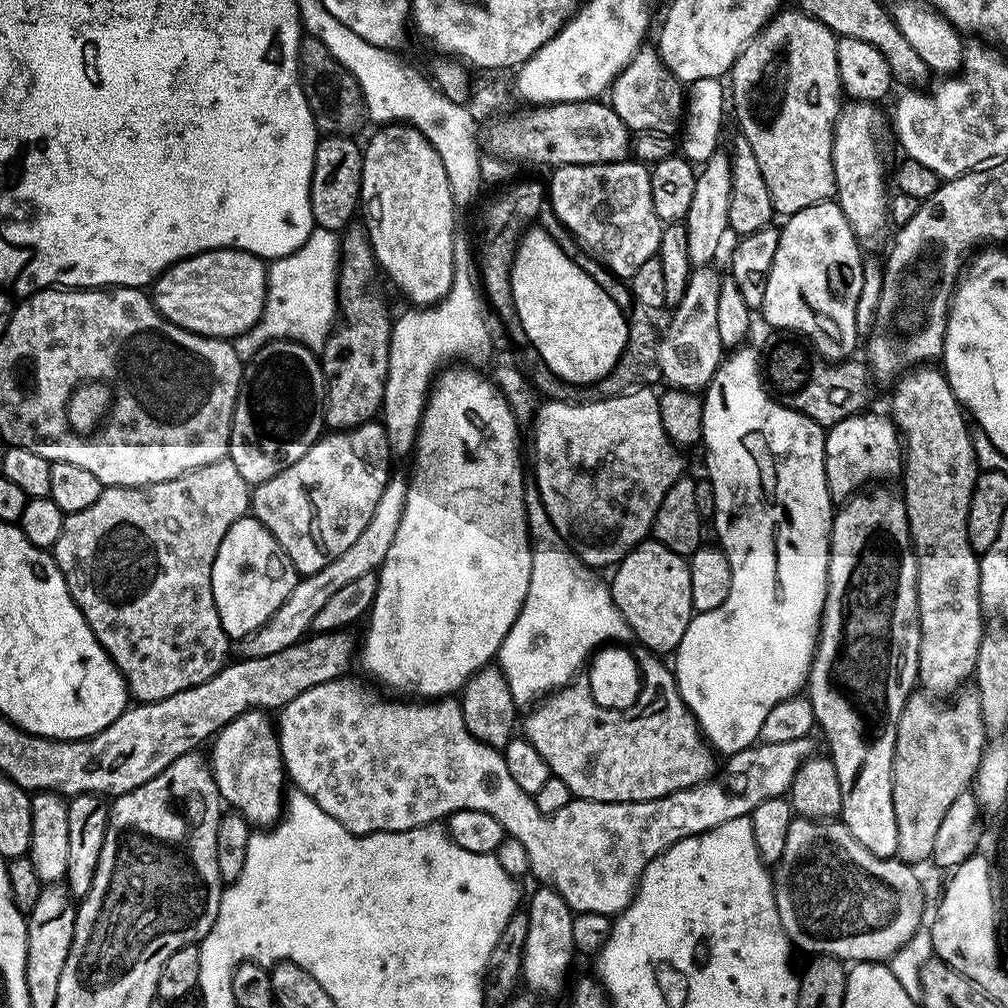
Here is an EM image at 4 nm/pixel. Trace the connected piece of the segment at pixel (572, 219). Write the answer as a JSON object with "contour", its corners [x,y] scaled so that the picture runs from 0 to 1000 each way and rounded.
{"contour":[[[616,161],[558,165],[547,174],[546,206],[604,271],[626,276],[637,260],[654,251],[657,219],[649,212],[645,171],[640,164]]]}

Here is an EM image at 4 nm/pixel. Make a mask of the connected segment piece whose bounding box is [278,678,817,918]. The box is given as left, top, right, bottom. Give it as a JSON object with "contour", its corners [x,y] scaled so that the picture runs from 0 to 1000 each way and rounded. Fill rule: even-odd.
{"contour":[[[345,674],[308,681],[308,685],[300,685],[296,692],[277,703],[278,747],[285,773],[308,788],[308,792],[327,808],[327,812],[339,815],[339,819],[352,829],[365,829],[369,825],[402,825],[420,817],[439,814],[454,804],[478,804],[494,812],[501,826],[514,831],[514,835],[522,839],[522,847],[526,847],[528,856],[527,868],[533,869],[537,878],[558,887],[568,906],[614,909],[631,888],[635,868],[650,849],[655,849],[674,833],[716,819],[716,815],[745,811],[747,804],[764,792],[781,791],[786,785],[788,768],[792,768],[794,761],[811,745],[805,729],[780,736],[754,736],[721,751],[720,758],[726,761],[730,786],[707,772],[688,782],[678,782],[664,790],[637,796],[589,796],[568,792],[550,809],[539,810],[531,793],[514,784],[514,776],[510,776],[506,764],[502,764],[499,745],[474,736],[474,732],[462,724],[455,693],[429,692],[424,696],[410,696],[405,692],[380,694],[372,687],[372,682],[364,683],[357,675]]]}

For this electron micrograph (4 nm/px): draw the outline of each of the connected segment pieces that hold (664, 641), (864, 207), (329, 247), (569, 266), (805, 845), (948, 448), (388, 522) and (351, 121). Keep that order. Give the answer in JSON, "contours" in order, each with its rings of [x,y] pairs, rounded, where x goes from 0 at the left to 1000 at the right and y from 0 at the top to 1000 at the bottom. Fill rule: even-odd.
{"contours":[[[[650,534],[638,536],[632,544],[625,547],[610,561],[611,567],[605,574],[607,592],[621,617],[625,621],[628,632],[636,635],[647,649],[659,649],[655,647],[670,648],[672,641],[677,637],[677,629],[681,629],[681,621],[685,621],[687,612],[687,590],[685,589],[685,565],[683,556],[680,553],[663,545]]],[[[845,99],[838,102],[833,108],[829,124],[827,125],[827,133],[825,134],[825,160],[827,161],[827,177],[829,178],[829,193],[827,195],[830,202],[832,202],[835,212],[839,212],[839,220],[843,220],[843,228],[849,233],[850,238],[854,243],[861,244],[865,242],[877,230],[877,225],[882,225],[883,219],[881,216],[881,200],[883,197],[883,190],[877,188],[877,159],[873,156],[873,111],[868,102],[860,99]]],[[[311,225],[310,231],[304,236],[304,240],[300,240],[300,244],[296,244],[296,248],[269,259],[265,267],[266,287],[260,312],[252,324],[232,337],[232,344],[239,358],[244,359],[252,351],[256,351],[256,347],[260,347],[260,343],[264,343],[269,337],[291,337],[311,347],[320,346],[335,317],[333,275],[337,272],[337,234],[322,226]]],[[[528,224],[516,235],[506,268],[514,319],[520,328],[520,337],[533,348],[536,358],[563,380],[589,382],[601,375],[622,342],[624,314],[619,314],[614,300],[595,281],[592,275],[581,272],[570,257],[563,255],[559,244],[542,227]]],[[[797,812],[787,813],[784,825],[780,827],[780,841],[776,843],[776,851],[768,858],[768,868],[766,869],[766,882],[770,888],[770,898],[772,899],[772,911],[776,915],[778,925],[782,928],[783,934],[791,941],[794,940],[801,946],[813,946],[814,948],[827,948],[831,952],[838,954],[881,954],[886,946],[903,931],[908,925],[914,924],[913,912],[917,909],[917,881],[913,878],[913,873],[909,870],[910,862],[906,858],[898,857],[892,851],[880,853],[871,851],[843,827],[841,820],[836,815],[826,815],[825,813],[800,813]]],[[[910,363],[888,378],[886,385],[889,386],[885,389],[883,415],[895,430],[895,495],[909,551],[909,588],[913,610],[911,675],[915,683],[917,679],[918,688],[937,692],[947,688],[955,680],[952,679],[955,675],[961,676],[965,672],[970,657],[970,637],[974,637],[978,618],[977,612],[972,612],[972,552],[962,542],[960,533],[962,494],[970,471],[968,447],[964,441],[964,429],[956,418],[957,406],[932,364]]],[[[386,471],[383,482],[379,486],[379,494],[375,494],[375,502],[371,502],[371,510],[363,526],[355,530],[351,542],[347,542],[347,546],[339,546],[339,550],[335,550],[335,554],[331,554],[327,562],[295,574],[292,585],[288,585],[288,593],[284,593],[284,597],[276,601],[274,608],[257,625],[237,636],[239,652],[276,649],[276,645],[284,645],[284,641],[292,641],[296,636],[303,634],[312,617],[312,609],[319,605],[321,598],[334,585],[339,585],[339,581],[351,577],[351,573],[359,573],[359,569],[367,569],[376,564],[383,554],[383,546],[387,546],[387,538],[391,538],[391,530],[395,530],[395,518],[399,518],[399,506],[405,489],[404,475],[400,471],[398,473],[393,471]]],[[[303,35],[298,42],[298,84],[306,98],[314,132],[352,136],[353,130],[363,123],[359,89],[351,73],[347,73],[347,69],[343,69],[343,65],[339,65],[339,62],[335,62],[335,58],[315,42],[315,38],[308,35]]]]}

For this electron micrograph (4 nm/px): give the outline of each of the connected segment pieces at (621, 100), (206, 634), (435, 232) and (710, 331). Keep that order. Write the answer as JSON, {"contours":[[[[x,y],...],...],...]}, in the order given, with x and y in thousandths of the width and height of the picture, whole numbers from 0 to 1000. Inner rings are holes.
{"contours":[[[[636,46],[632,49],[620,67],[611,74],[611,80],[607,82],[605,88],[605,102],[607,108],[613,113],[613,117],[617,117],[619,124],[628,132],[657,131],[667,133],[672,130],[673,124],[676,122],[681,102],[681,91],[676,80],[672,79],[663,66],[655,61],[654,51],[650,47],[643,47]]],[[[225,454],[216,458],[208,458],[208,462],[200,462],[181,470],[177,474],[169,474],[165,478],[145,480],[141,484],[108,484],[104,483],[101,490],[97,490],[93,502],[85,502],[80,508],[69,508],[63,513],[62,530],[58,538],[50,545],[62,573],[65,573],[65,581],[89,625],[97,633],[97,637],[105,645],[107,652],[115,658],[117,665],[127,678],[127,686],[130,693],[135,696],[148,698],[161,692],[169,692],[169,688],[177,688],[188,681],[196,681],[212,669],[216,669],[227,654],[226,642],[228,636],[226,630],[220,625],[220,617],[216,613],[216,605],[210,588],[210,566],[212,565],[212,554],[216,550],[216,542],[220,542],[220,534],[224,534],[224,526],[232,522],[236,514],[240,514],[246,507],[246,488],[248,482],[236,470],[236,462]]],[[[382,123],[372,128],[373,132],[369,135],[365,147],[360,148],[361,164],[359,165],[359,181],[357,182],[357,206],[359,207],[359,221],[365,228],[365,239],[369,242],[369,251],[373,253],[373,261],[376,269],[381,270],[389,277],[389,282],[406,298],[409,304],[424,304],[434,302],[446,288],[448,276],[450,274],[450,240],[454,233],[452,227],[452,213],[454,207],[450,196],[446,192],[446,181],[442,177],[442,165],[438,165],[438,157],[435,149],[426,139],[407,123]]],[[[690,264],[686,267],[681,292],[677,292],[677,300],[666,307],[667,314],[654,330],[651,361],[655,364],[655,376],[662,384],[679,385],[682,389],[693,390],[701,386],[714,365],[716,354],[711,351],[710,345],[714,341],[712,288],[716,274],[707,266]]]]}

